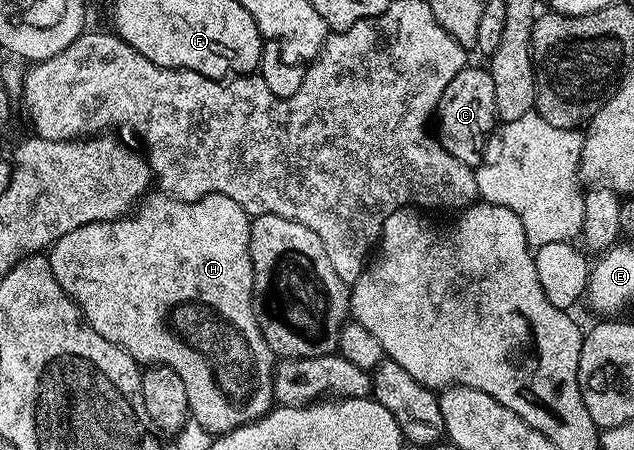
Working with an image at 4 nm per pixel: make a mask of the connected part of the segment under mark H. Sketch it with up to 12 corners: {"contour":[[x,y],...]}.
{"contour":[[144,203],[49,249],[101,338],[212,434],[276,403],[252,217]]}

